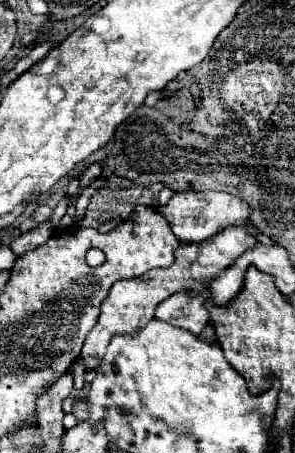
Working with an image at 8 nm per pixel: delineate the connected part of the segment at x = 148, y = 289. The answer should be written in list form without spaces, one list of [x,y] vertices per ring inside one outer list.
[[[247,224],[247,226],[223,230],[221,238],[209,238],[209,242],[183,244],[177,248],[175,264],[171,268],[155,268],[155,270],[149,270],[147,274],[143,274],[141,278],[117,282],[111,288],[111,292],[107,294],[105,302],[101,304],[99,320],[97,320],[95,328],[89,332],[77,360],[85,366],[85,370],[95,370],[101,364],[111,338],[115,334],[137,334],[141,328],[145,328],[153,320],[153,312],[159,302],[163,302],[165,298],[169,298],[177,292],[189,292],[189,294],[203,292],[209,286],[209,280],[223,274],[243,252],[257,246],[259,240],[253,234],[253,230],[257,230],[257,228],[253,224]]]

